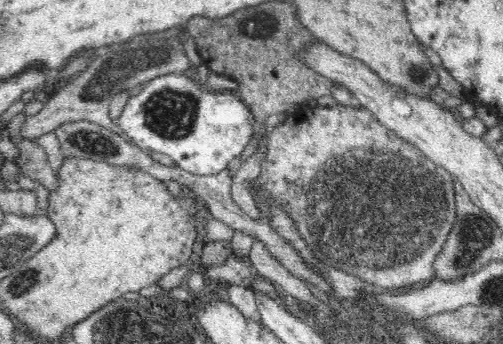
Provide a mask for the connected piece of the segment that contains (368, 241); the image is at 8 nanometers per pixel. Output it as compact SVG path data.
M335 104L334 107L310 107L304 105L303 108L288 115L279 126L275 126L267 134L265 145L267 145L267 152L265 152L263 162L261 162L261 174L254 180L257 186L251 188L251 197L257 203L262 219L268 219L271 216L269 215L269 207L275 199L276 202L281 203L288 216L294 219L299 233L310 246L310 250L314 252L313 255L322 264L346 273L353 273L363 280L363 283L381 288L382 291L397 292L411 290L411 286L430 286L431 282L436 279L435 256L440 254L456 222L456 178L453 178L447 170L436 165L430 158L425 157L411 142L404 141L403 138L396 136L386 126L380 124L369 110L360 106Z

